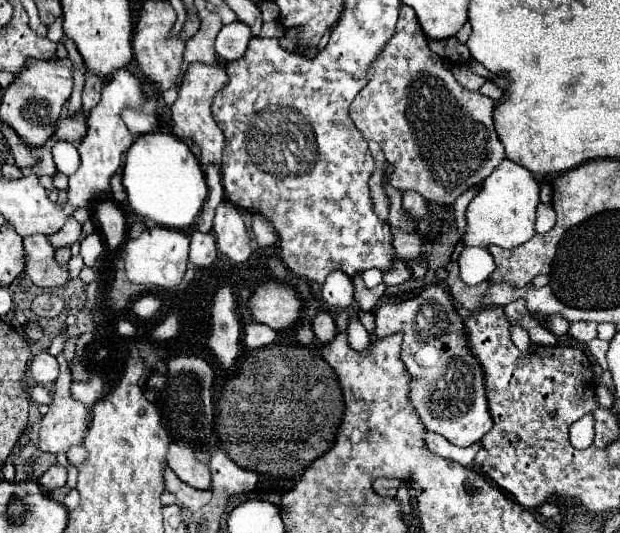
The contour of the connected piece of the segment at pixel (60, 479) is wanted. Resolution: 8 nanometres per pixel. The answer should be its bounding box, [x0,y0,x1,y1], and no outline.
[38,464,68,490]

